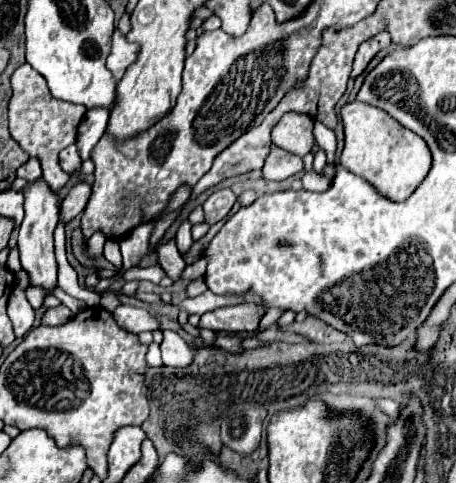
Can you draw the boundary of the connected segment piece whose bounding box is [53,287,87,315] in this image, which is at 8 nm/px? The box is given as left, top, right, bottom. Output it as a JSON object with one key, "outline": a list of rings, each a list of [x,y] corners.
{"outline":[[[59,287],[55,288],[53,295],[56,296],[62,304],[68,307],[74,315],[77,315],[81,310],[87,307],[85,302],[68,295]]]}

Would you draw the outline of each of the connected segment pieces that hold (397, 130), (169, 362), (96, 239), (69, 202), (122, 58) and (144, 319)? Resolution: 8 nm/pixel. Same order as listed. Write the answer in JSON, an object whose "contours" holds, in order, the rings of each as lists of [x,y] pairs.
{"contours":[[[[350,102],[342,108],[342,122],[346,144],[340,156],[340,164],[352,174],[374,184],[382,196],[388,196],[394,202],[402,202],[426,178],[426,172],[432,164],[426,142],[396,122],[390,114],[364,102]]],[[[164,330],[164,342],[162,348],[162,360],[166,366],[172,368],[186,368],[194,360],[194,350],[176,334],[170,330]]],[[[96,232],[96,234],[88,240],[88,244],[86,244],[86,256],[90,256],[90,258],[98,258],[98,256],[102,256],[104,242],[106,242],[104,234],[102,234],[102,232]]],[[[76,182],[76,184],[72,184],[72,188],[70,188],[70,192],[68,192],[68,196],[64,198],[64,202],[62,202],[62,218],[66,220],[66,222],[70,222],[76,214],[80,214],[84,208],[86,208],[86,204],[88,204],[88,200],[90,200],[90,194],[92,194],[92,186],[88,184],[88,182]]],[[[114,28],[112,40],[110,40],[110,54],[108,54],[106,68],[114,74],[116,80],[120,80],[120,78],[124,76],[126,68],[128,68],[130,64],[136,62],[136,58],[138,58],[138,50],[140,50],[138,44],[128,42],[126,36],[120,34],[118,28]]],[[[118,306],[114,312],[114,320],[118,322],[120,328],[128,332],[144,332],[144,330],[160,330],[158,320],[146,312],[144,308],[132,308],[132,306]]]]}

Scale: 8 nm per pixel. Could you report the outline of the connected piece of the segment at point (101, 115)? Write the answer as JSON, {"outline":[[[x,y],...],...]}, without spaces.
{"outline":[[[94,108],[94,112],[90,112],[90,110],[86,112],[84,120],[80,122],[78,138],[76,138],[80,158],[90,158],[92,148],[96,146],[96,142],[106,132],[106,124],[108,124],[108,112],[106,110],[96,110]]]}

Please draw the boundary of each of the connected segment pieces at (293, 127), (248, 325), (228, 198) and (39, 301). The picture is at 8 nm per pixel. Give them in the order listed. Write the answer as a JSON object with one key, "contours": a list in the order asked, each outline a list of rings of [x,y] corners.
{"contours":[[[[290,112],[272,130],[272,142],[276,142],[278,148],[284,148],[296,156],[306,156],[308,152],[312,152],[316,142],[312,128],[314,120],[310,120],[310,116]]],[[[240,304],[216,308],[202,314],[200,324],[214,332],[254,332],[264,316],[262,306],[258,304]]],[[[224,188],[224,190],[214,192],[214,194],[206,200],[206,204],[204,204],[204,216],[206,216],[206,222],[212,226],[212,224],[220,222],[222,218],[226,218],[228,212],[232,210],[234,202],[236,202],[236,196],[234,196],[232,190]]],[[[29,286],[26,289],[26,294],[34,310],[39,309],[43,305],[44,290],[42,288]]]]}

